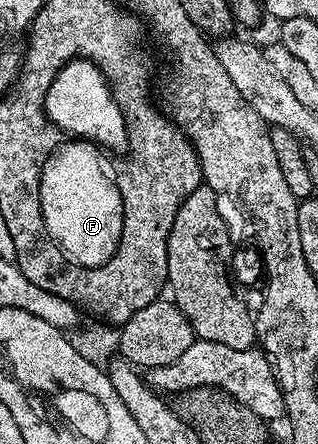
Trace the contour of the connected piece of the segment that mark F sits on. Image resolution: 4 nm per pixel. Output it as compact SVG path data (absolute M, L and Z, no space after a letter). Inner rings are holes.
M84 138L65 141L54 149L42 168L41 212L49 236L71 263L98 268L115 255L123 232L122 191L113 166Z

